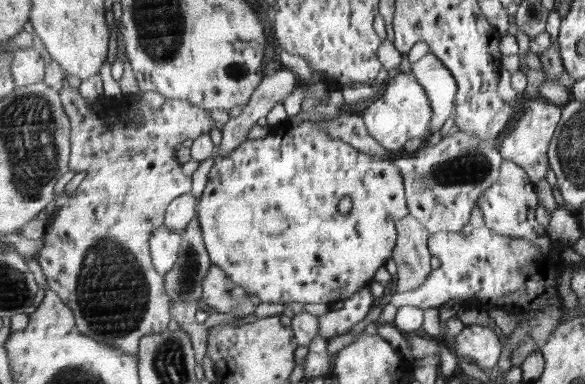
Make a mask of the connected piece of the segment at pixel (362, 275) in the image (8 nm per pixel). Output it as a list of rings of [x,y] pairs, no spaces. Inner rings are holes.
[[[306,120],[300,124],[290,126],[285,121],[274,127],[274,131],[267,137],[258,140],[245,140],[231,155],[218,157],[207,175],[207,183],[200,196],[198,218],[207,246],[212,265],[217,265],[227,272],[227,277],[243,287],[249,294],[254,294],[261,303],[325,303],[333,305],[339,301],[347,301],[366,288],[375,273],[384,267],[398,244],[398,228],[396,223],[410,214],[406,198],[406,185],[399,168],[393,160],[383,157],[375,157],[359,151],[350,143],[329,135],[317,122]],[[344,197],[351,199],[350,213],[343,214],[339,204]]]

